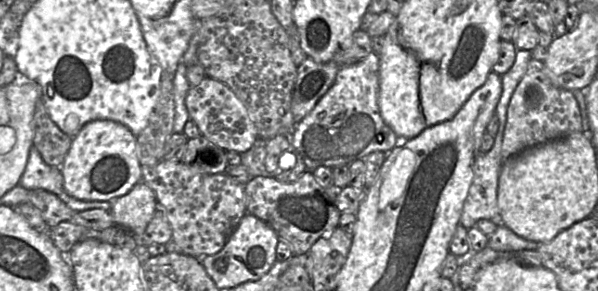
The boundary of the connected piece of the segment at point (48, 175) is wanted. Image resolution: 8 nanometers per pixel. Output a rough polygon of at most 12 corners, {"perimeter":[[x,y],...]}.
{"perimeter":[[34,146],[19,184],[46,190],[75,212],[110,210],[110,201],[81,201],[63,188],[60,167],[47,165]]}

